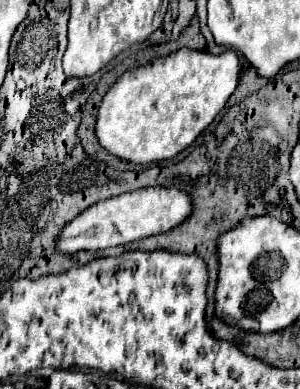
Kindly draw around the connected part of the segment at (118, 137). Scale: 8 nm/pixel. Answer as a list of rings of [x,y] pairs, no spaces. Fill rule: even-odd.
[[[178,50],[166,58],[156,60],[150,66],[140,66],[132,72],[126,72],[104,96],[98,122],[96,122],[96,136],[102,148],[110,154],[124,158],[132,164],[154,164],[162,160],[174,158],[186,146],[194,142],[194,138],[218,116],[218,112],[226,106],[228,98],[236,90],[242,66],[236,52],[228,50],[224,54],[210,54],[202,50]]]

